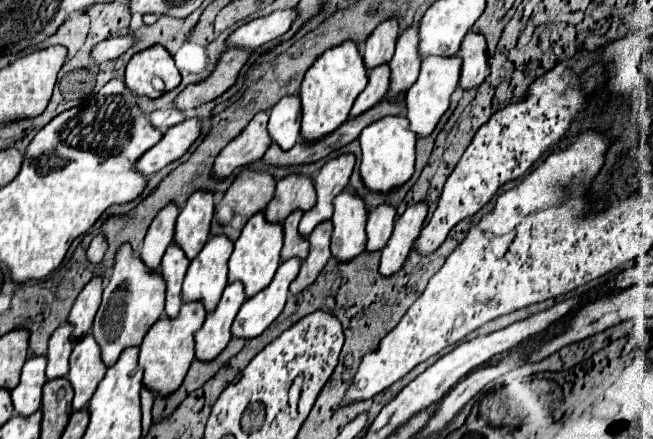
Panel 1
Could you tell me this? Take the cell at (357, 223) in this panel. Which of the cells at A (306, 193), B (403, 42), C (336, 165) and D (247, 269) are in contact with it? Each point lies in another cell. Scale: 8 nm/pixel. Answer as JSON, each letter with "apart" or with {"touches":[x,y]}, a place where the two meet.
{"A":"apart","B":"apart","C":{"touches":[333,200]},"D":"apart"}

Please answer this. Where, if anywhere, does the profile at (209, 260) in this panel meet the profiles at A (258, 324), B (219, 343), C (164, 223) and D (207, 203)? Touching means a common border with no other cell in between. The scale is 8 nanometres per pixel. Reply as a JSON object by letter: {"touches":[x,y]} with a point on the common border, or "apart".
{"A":"apart","B":{"touches":[219,300]},"C":"apart","D":{"touches":[201,248]}}

